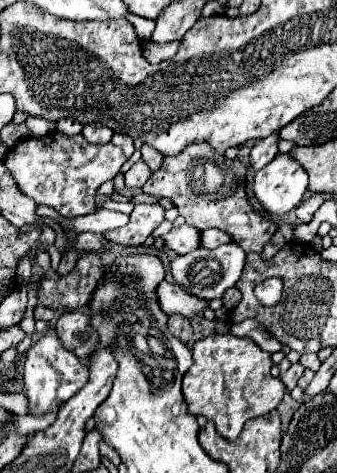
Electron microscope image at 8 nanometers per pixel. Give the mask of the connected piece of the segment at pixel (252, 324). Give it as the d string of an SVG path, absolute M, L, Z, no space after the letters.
M247 318L243 322L233 324L231 326L231 334L235 334L235 336L249 336L261 350L267 350L271 354L279 352L283 348L281 342L275 336L271 336L255 318Z

